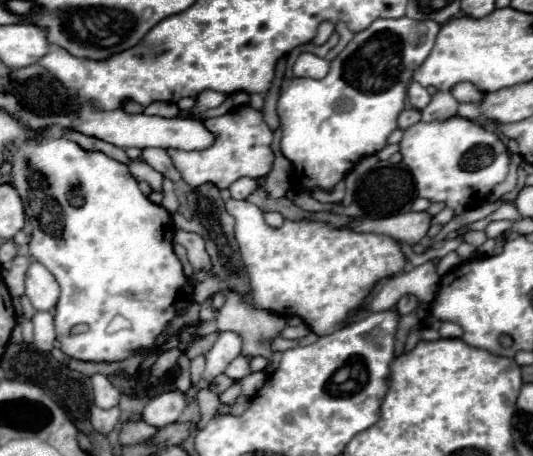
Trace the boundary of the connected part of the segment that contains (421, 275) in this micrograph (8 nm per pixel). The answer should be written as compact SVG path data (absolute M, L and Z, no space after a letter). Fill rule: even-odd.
M426 262L408 272L400 272L396 276L384 278L376 288L374 296L370 296L368 302L364 304L364 310L368 312L390 310L404 294L414 294L418 296L420 304L430 304L436 296L438 284L440 284L440 276L436 272L436 266L432 262Z

